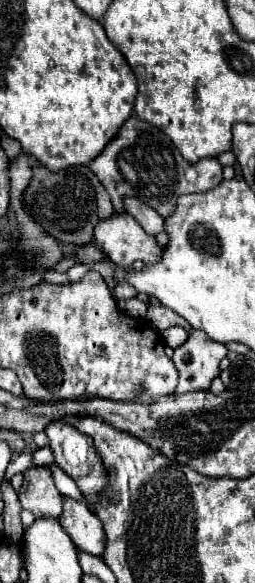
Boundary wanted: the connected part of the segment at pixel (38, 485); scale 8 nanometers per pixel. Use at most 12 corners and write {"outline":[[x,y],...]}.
{"outline":[[43,467],[25,473],[17,497],[37,517],[57,519],[61,493]]}

